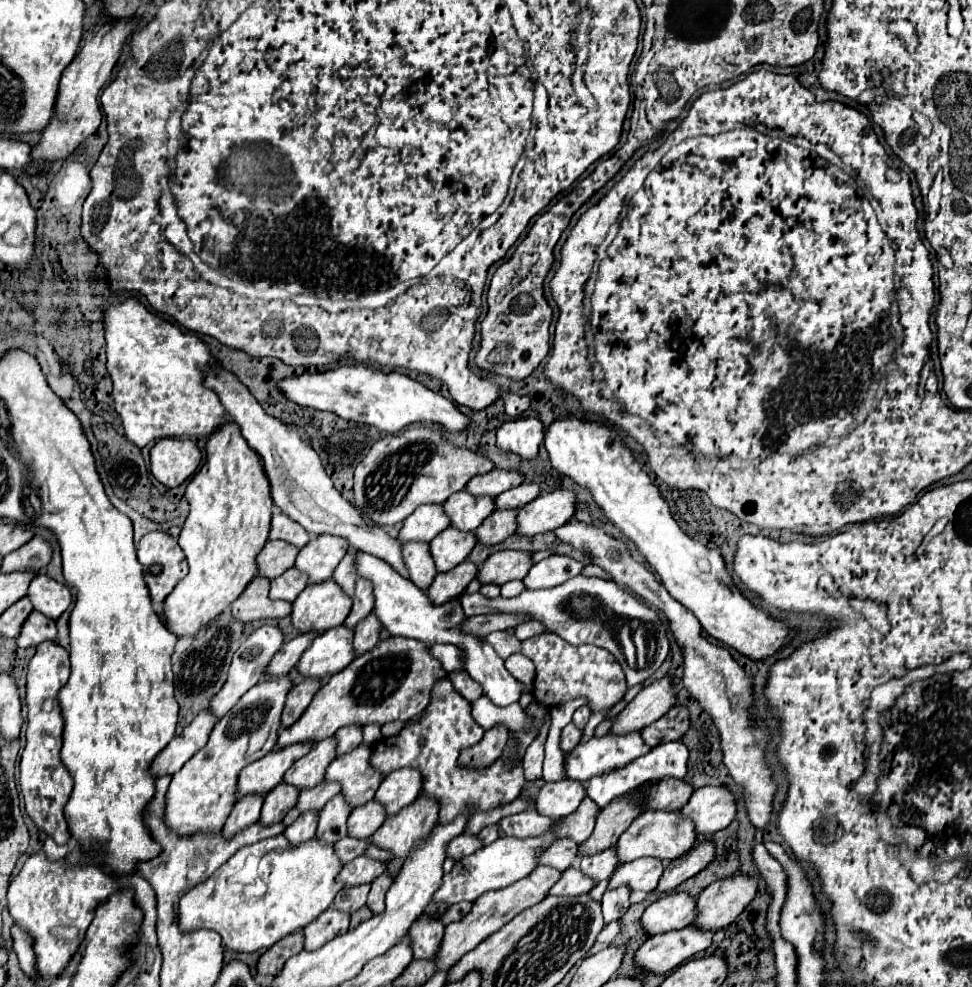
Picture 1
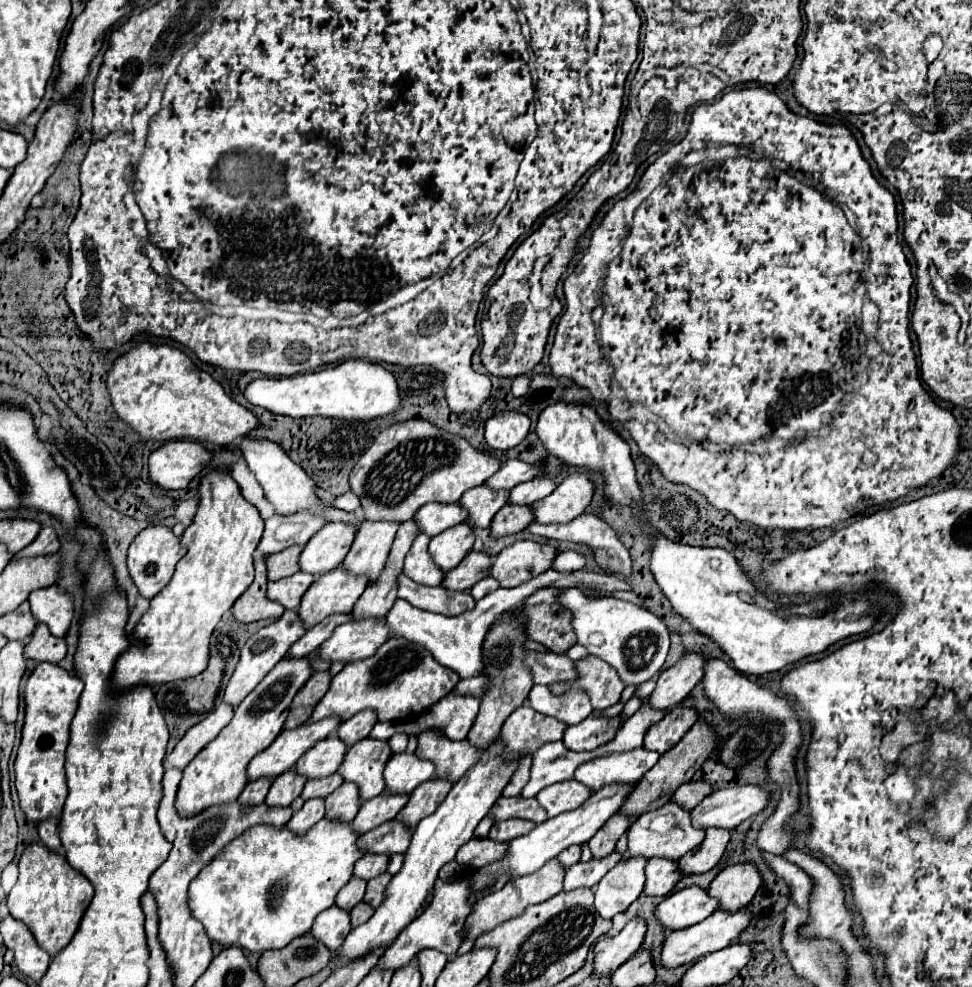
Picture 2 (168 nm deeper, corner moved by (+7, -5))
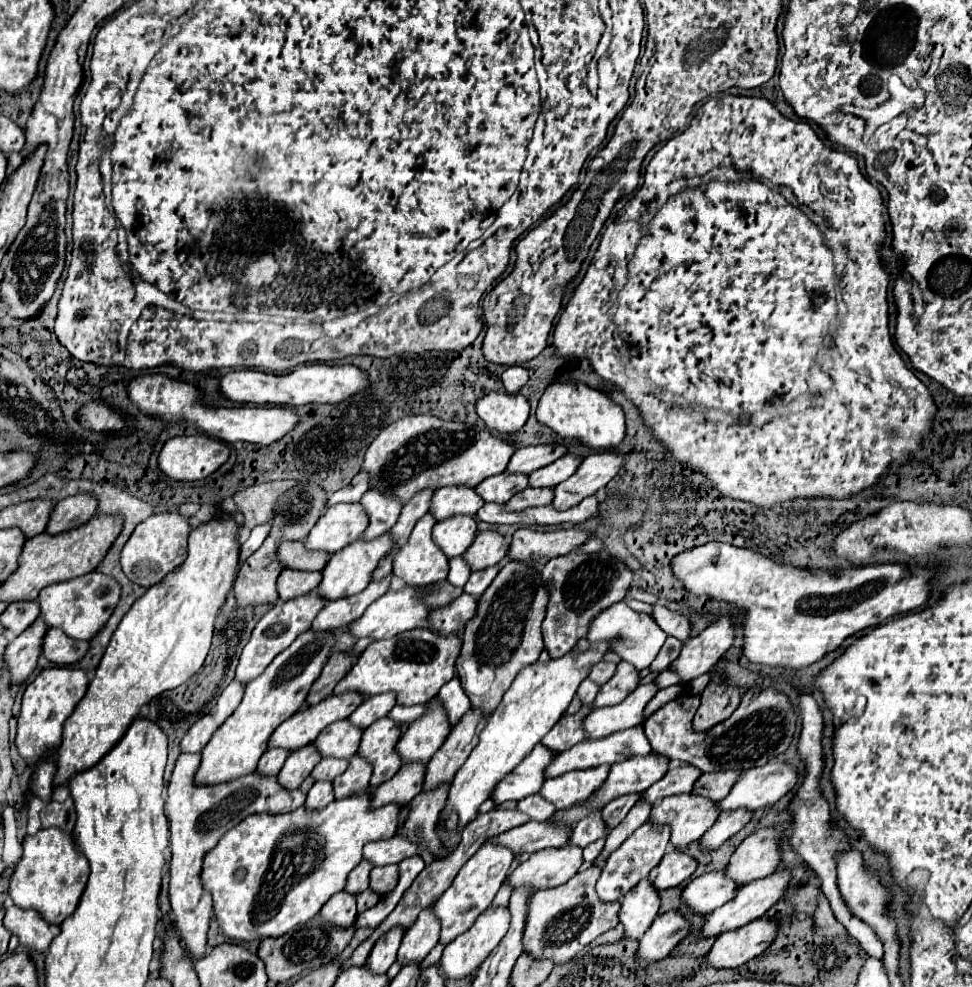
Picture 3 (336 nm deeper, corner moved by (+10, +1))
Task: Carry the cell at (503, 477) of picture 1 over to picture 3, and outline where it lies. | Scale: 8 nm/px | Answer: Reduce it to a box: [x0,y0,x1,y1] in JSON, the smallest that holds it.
[506,445,566,475]

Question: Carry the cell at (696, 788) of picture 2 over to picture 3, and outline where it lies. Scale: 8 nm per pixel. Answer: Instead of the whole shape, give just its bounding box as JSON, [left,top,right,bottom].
[692,771,738,801]

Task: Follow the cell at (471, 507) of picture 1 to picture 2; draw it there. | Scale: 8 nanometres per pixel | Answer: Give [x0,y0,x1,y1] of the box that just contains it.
[461,485,509,527]

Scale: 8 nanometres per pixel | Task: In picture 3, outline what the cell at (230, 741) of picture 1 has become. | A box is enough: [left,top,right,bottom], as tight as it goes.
[194,631,332,785]

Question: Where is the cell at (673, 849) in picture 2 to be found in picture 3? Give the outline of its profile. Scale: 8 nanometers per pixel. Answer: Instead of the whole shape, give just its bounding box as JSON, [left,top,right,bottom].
[650,795,718,847]

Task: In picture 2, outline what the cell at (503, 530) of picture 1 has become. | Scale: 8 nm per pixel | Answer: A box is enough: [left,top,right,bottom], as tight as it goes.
[491,505,533,537]

